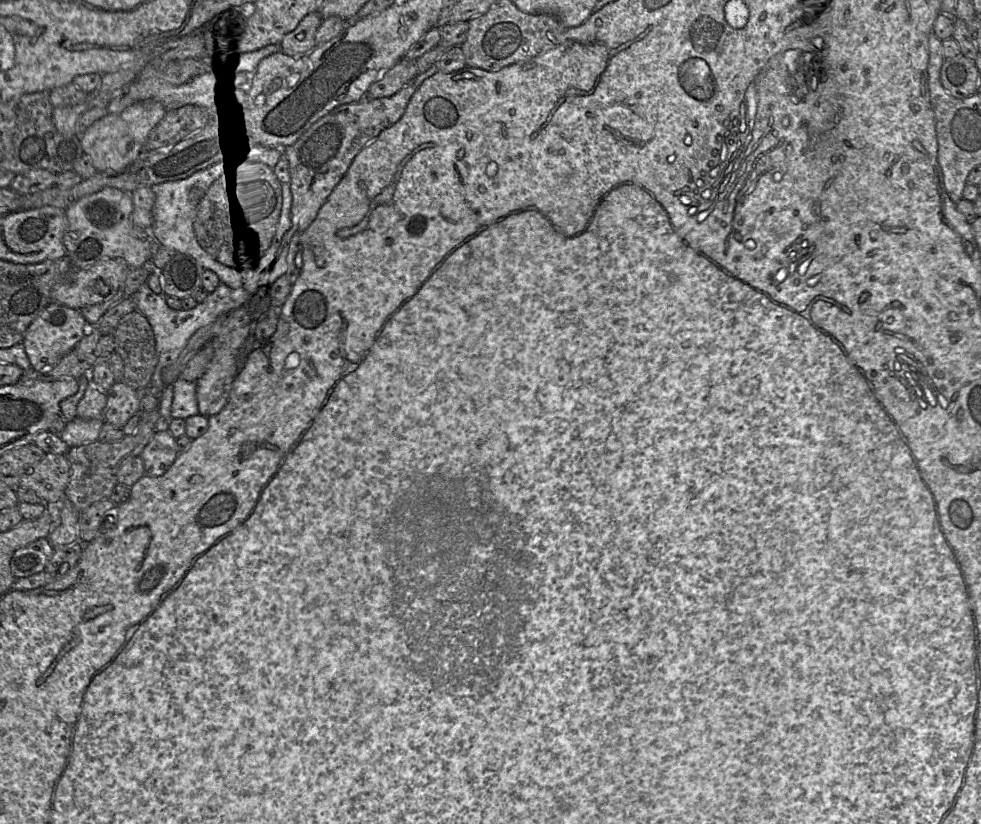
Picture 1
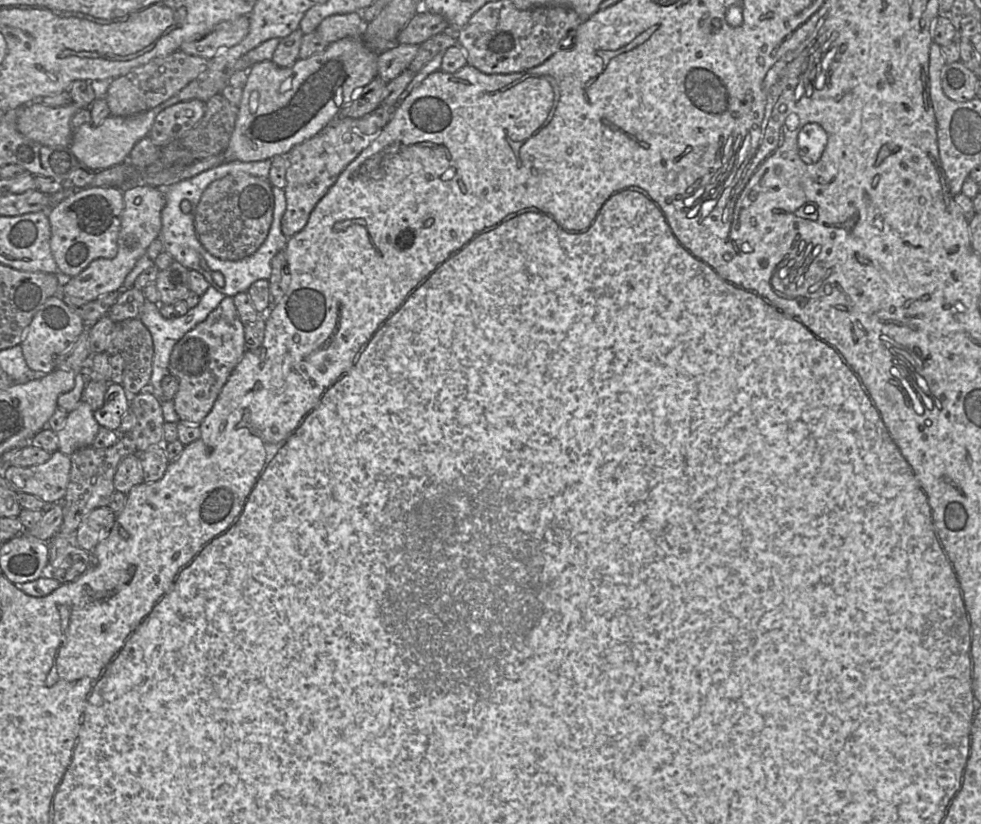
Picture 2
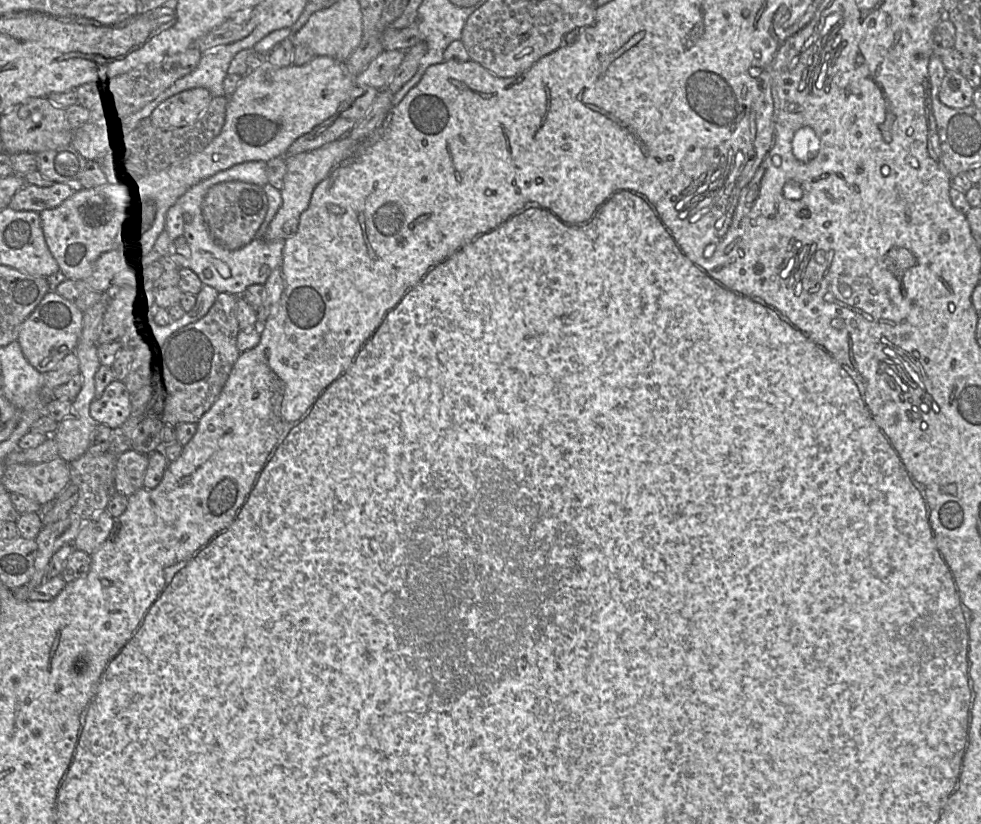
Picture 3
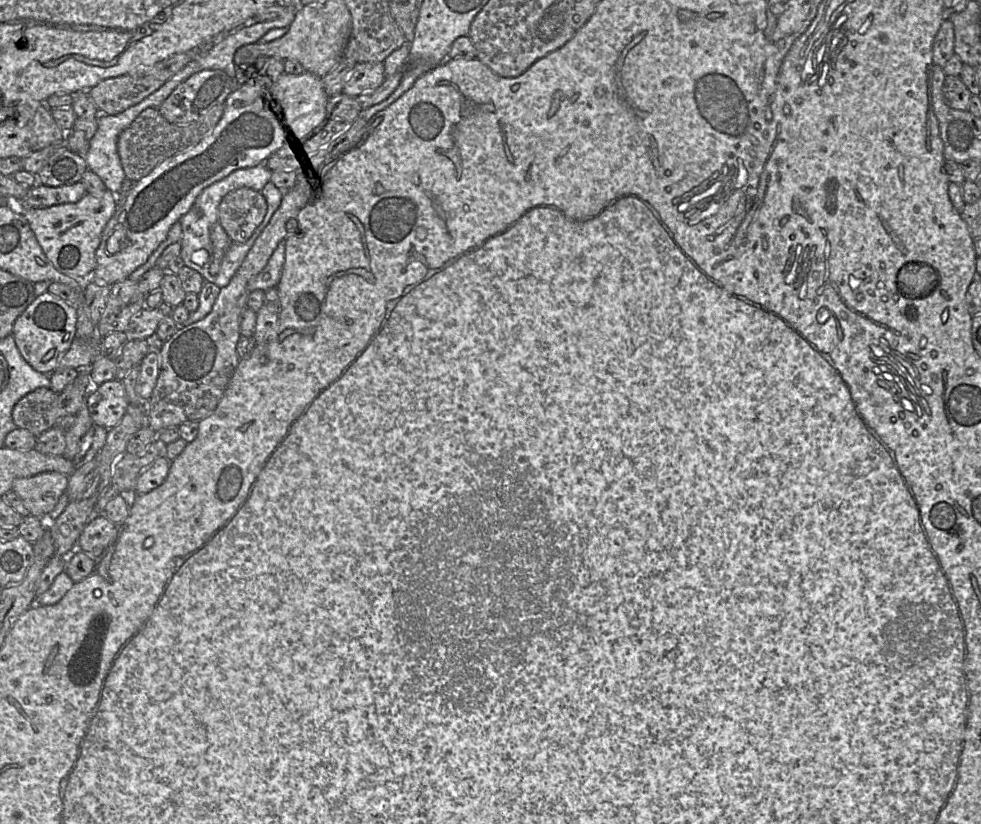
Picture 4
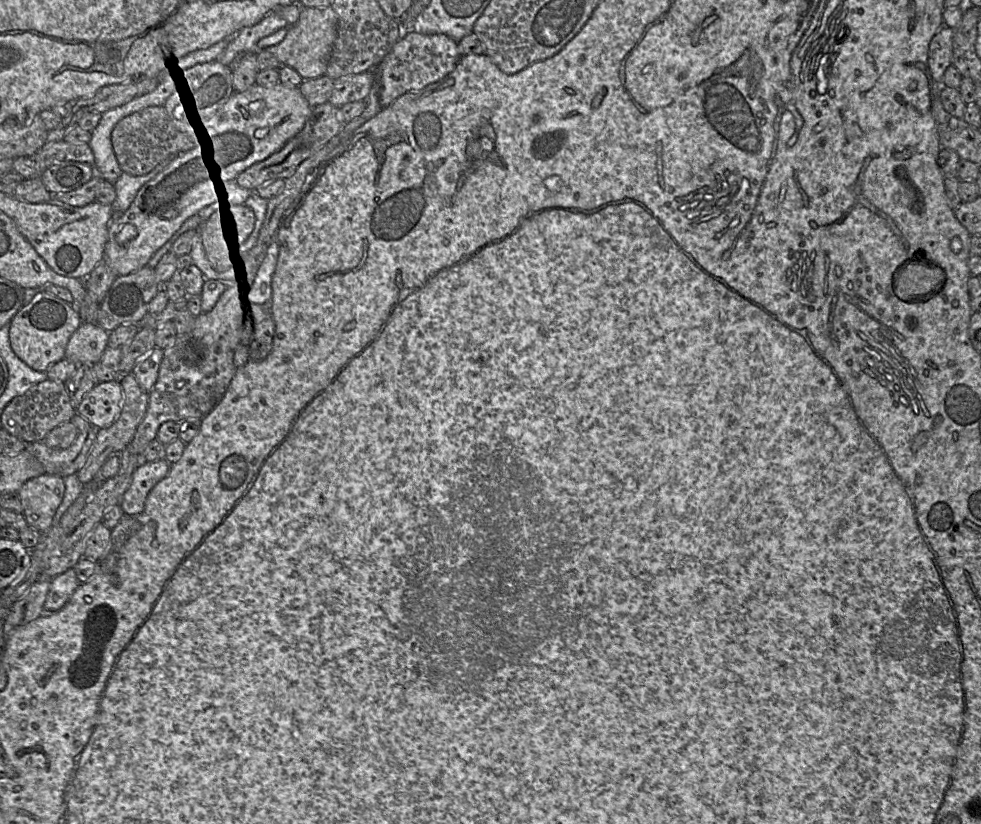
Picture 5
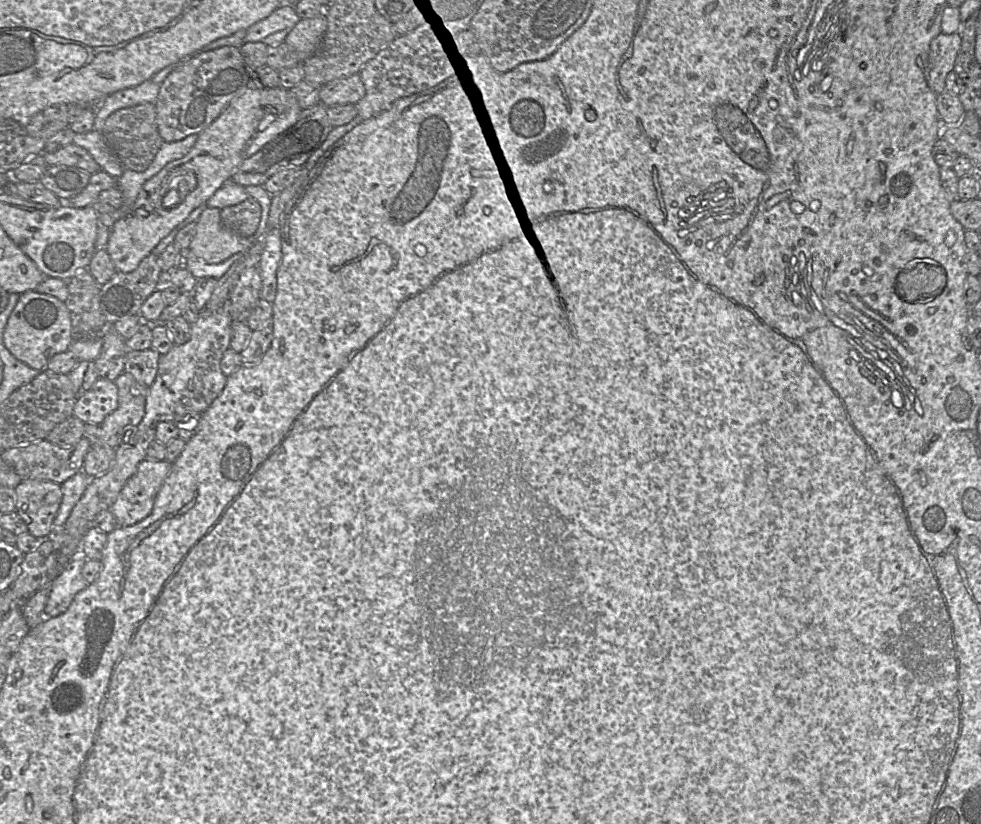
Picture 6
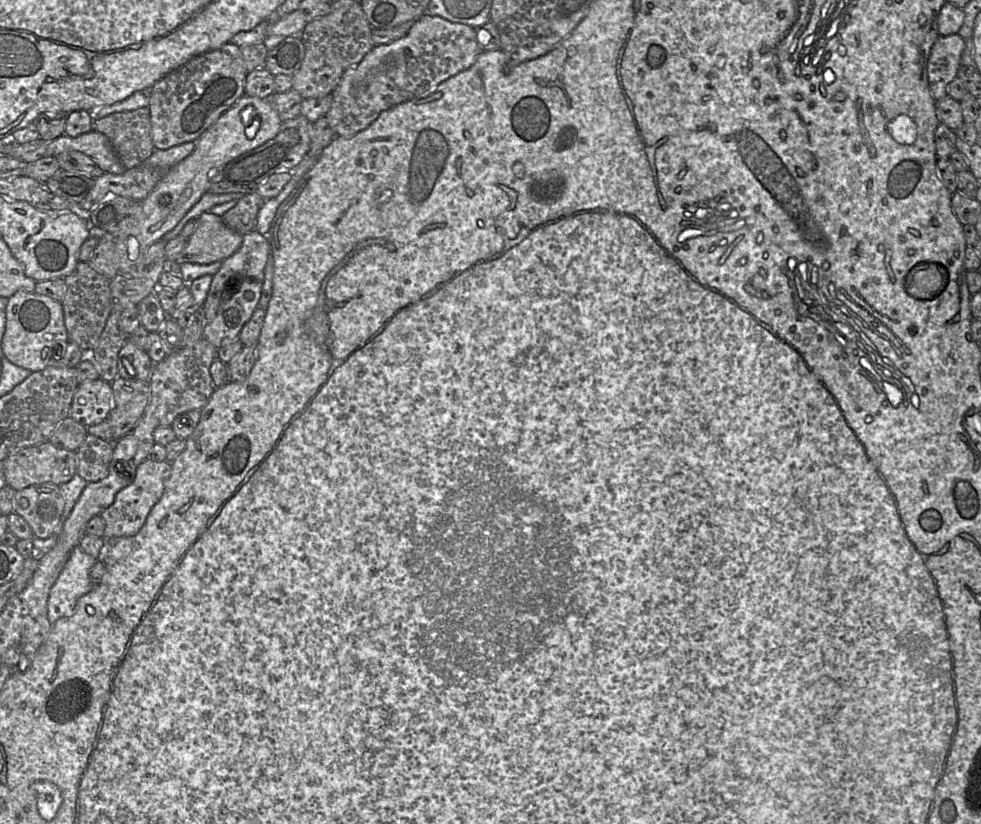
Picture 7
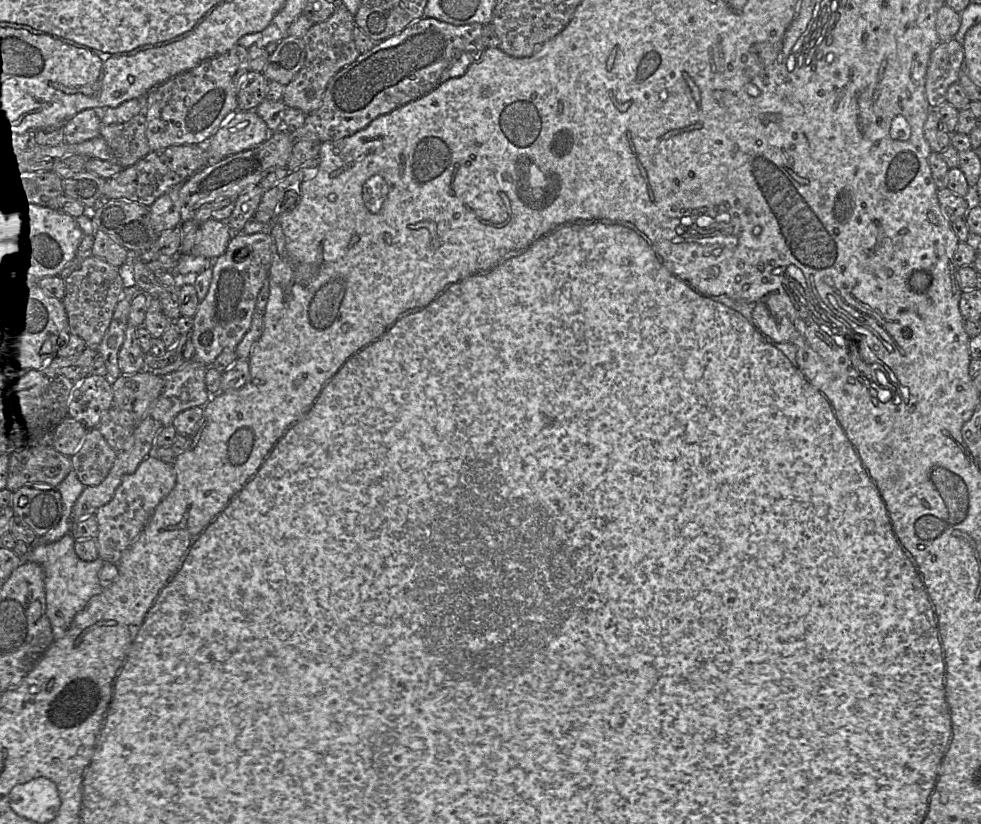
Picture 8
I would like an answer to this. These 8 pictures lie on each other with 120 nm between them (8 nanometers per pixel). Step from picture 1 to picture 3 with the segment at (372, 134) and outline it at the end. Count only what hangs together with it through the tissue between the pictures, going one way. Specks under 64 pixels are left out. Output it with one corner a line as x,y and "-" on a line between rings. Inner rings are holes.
343,136
319,149
286,157
287,172
285,184
281,190
282,205
265,233
267,242
287,240
296,234
300,216
308,208
316,186
329,176
338,163
353,152
356,145
358,145
356,141

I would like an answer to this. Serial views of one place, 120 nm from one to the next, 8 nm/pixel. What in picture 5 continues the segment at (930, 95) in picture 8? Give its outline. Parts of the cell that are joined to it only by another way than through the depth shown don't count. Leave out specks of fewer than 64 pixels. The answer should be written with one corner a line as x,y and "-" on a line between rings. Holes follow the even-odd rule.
942,26
931,39
928,64
935,82
941,86
946,69
952,64
954,29

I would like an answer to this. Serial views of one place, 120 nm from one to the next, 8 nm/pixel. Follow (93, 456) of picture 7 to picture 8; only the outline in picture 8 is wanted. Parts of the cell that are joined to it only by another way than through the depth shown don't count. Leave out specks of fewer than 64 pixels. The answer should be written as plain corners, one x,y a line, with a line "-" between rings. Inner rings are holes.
89,429
78,451
71,456
72,469
80,482
87,486
101,483
108,475
117,457
103,435

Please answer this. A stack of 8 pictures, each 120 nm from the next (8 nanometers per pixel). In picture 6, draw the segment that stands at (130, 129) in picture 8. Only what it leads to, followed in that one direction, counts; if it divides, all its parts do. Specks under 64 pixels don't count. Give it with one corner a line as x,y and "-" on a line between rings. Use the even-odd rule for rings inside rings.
143,103
112,113
105,120
101,133
107,139
123,167
136,172
143,172
150,166
164,143
156,124
155,103

